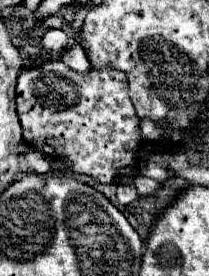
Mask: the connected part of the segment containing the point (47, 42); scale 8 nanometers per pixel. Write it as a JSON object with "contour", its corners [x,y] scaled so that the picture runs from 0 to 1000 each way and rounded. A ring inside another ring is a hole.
{"contour":[[[225,105],[196,134],[196,170],[225,199],[282,207],[330,163],[330,134],[311,127],[301,105]]]}

